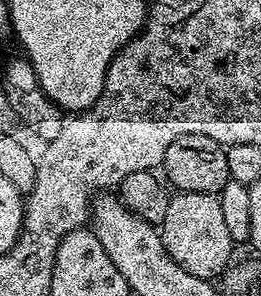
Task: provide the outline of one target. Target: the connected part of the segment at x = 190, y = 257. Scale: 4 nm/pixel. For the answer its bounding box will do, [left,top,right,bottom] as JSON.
[160,193,236,280]

